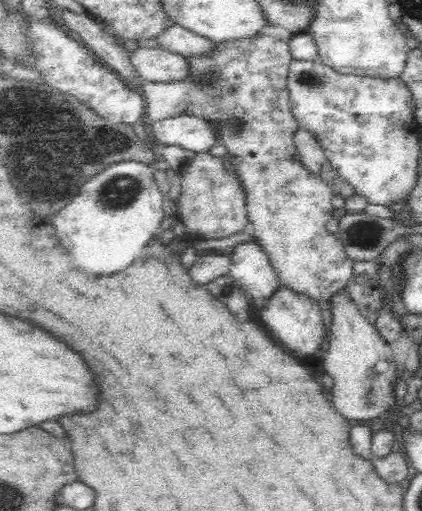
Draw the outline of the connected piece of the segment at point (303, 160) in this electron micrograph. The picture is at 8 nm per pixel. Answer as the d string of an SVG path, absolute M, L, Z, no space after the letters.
M300 127L292 133L292 137L295 153L298 154L298 163L306 172L318 176L322 166L327 162L326 154L318 140Z

